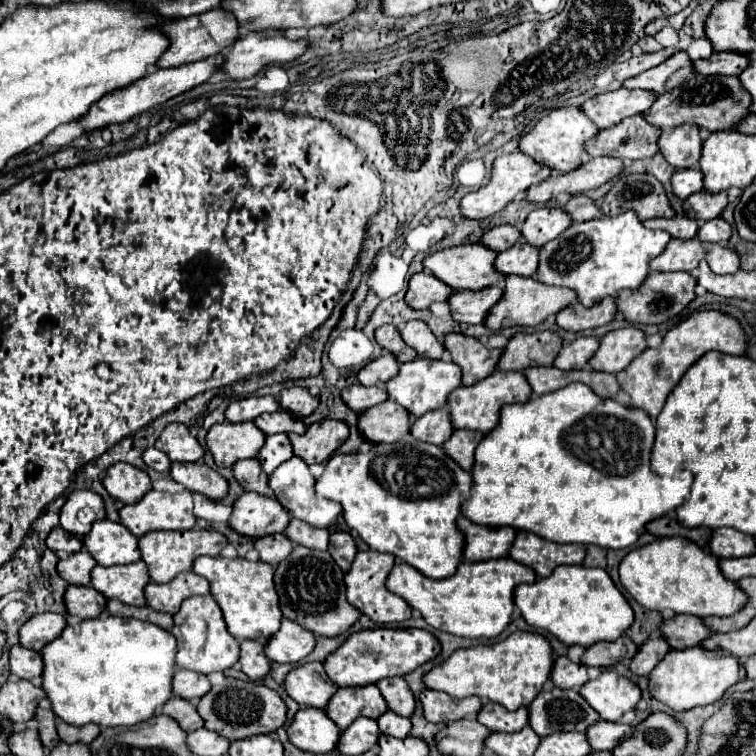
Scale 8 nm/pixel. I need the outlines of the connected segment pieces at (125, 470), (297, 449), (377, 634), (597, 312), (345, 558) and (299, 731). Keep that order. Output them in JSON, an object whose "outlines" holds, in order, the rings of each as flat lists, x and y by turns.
{"outlines":[[[114,463,102,477,106,491,122,501,122,503,136,503,152,489,152,481,146,471,130,465,130,463]],[[322,419,312,423,304,435,290,435,294,455,304,459,308,465,326,463,334,451,348,439,350,429,344,421]],[[384,629,358,631,352,633,340,645,340,649,328,655,324,669,338,687,362,687,368,683,378,683,384,677,404,677,416,667,436,659,440,651,442,647,438,639,424,629,390,629,388,635]],[[606,297,606,299,602,299,602,303,596,303,594,307,584,307,582,303,568,305,566,309,562,309,558,313,556,323,562,329,578,333,578,331,584,331,584,329,594,329,594,327,608,325,614,319,616,313,618,313,616,299]],[[338,531,338,533,332,533,330,535,330,547,328,551,332,553,334,561,340,565,340,569,346,573,358,553,356,549,356,541,354,537,348,533,348,531]],[[304,707,296,713,292,725,288,727,290,741,302,751,310,753,330,753,338,747,340,729,326,715,324,709]]]}

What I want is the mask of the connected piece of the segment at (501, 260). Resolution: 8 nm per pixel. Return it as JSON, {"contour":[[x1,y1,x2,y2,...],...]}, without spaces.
{"contour":[[520,239,520,243,516,243,514,247,502,251,494,265,504,275,530,277,538,271,538,257,540,257,540,249]]}

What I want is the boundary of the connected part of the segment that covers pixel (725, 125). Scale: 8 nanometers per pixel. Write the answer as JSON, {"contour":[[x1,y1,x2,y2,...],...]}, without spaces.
{"contour":[[694,75,686,79,686,83,674,91,658,95,654,105,650,107,646,119,656,127,678,127,684,123,694,123,708,131,726,131,734,129,748,113,750,113,750,93,742,87,738,77,726,75]]}

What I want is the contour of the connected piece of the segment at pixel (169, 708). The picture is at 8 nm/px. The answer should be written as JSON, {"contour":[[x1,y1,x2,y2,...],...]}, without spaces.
{"contour":[[172,697,170,701,166,701,164,713,174,717,180,723,180,727,186,731,196,731,196,729,204,727,204,719,198,715,194,703,190,703,182,697]]}

